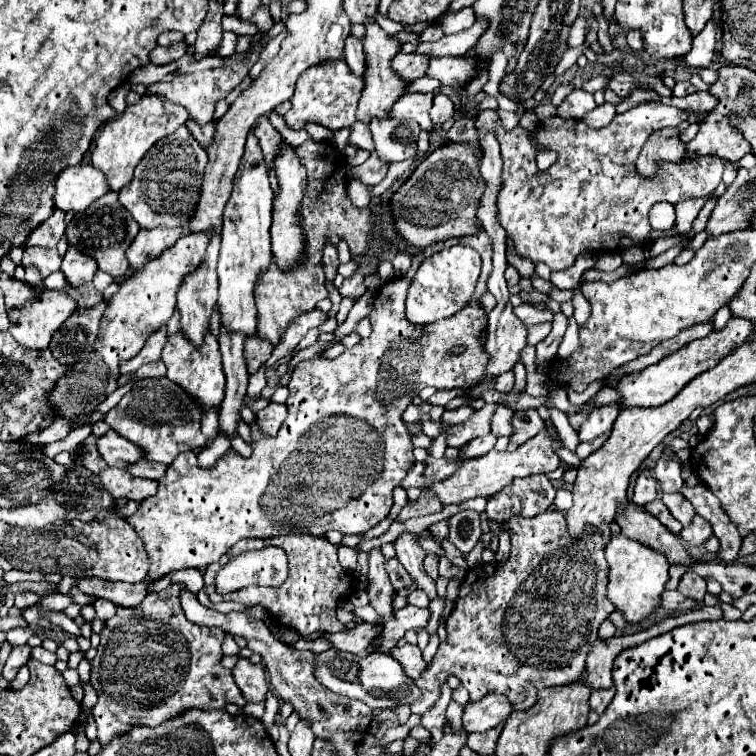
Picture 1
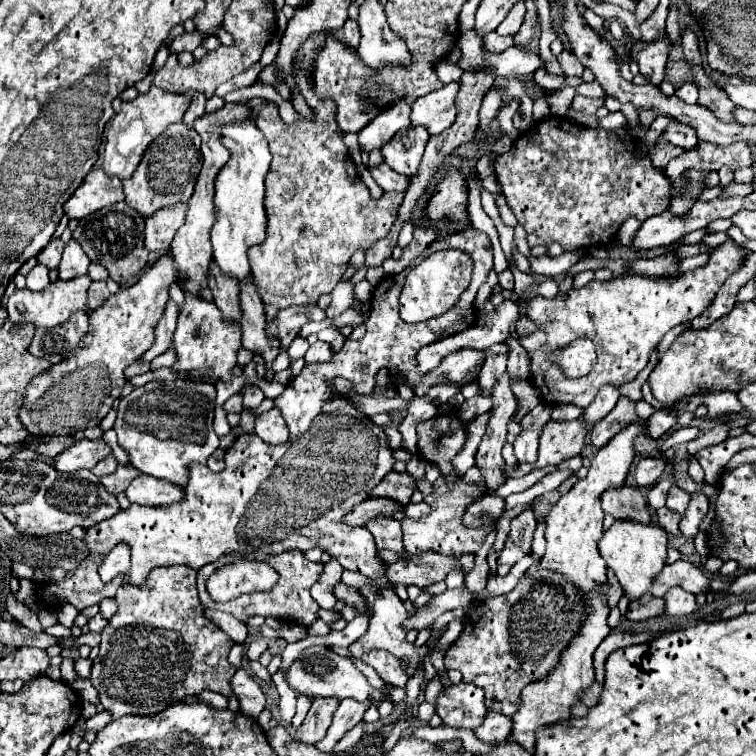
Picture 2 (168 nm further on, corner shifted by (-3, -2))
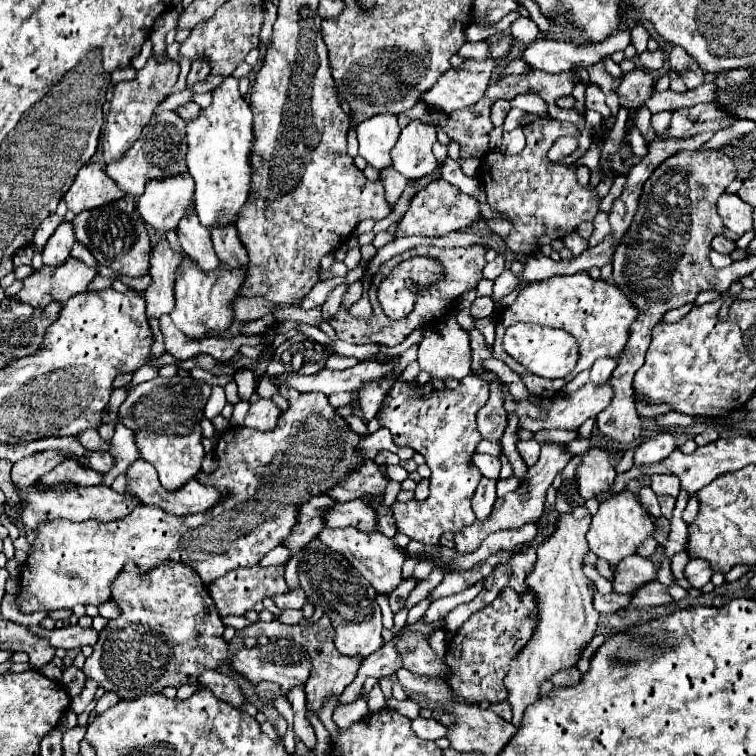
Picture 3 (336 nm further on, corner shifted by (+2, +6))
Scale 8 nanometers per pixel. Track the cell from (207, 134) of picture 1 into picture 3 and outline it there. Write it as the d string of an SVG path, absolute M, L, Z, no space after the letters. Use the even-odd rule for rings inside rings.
M195 61L195 63L191 65L191 73L189 73L189 77L187 77L187 89L193 87L197 81L201 81L201 79L207 77L207 75L209 75L209 65L207 65L205 61Z

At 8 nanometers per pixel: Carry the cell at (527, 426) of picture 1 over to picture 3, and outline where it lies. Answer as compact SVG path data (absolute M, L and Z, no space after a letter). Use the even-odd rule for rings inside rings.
M529 439L529 441L517 441L517 451L523 457L527 465L533 465L539 459L539 443Z

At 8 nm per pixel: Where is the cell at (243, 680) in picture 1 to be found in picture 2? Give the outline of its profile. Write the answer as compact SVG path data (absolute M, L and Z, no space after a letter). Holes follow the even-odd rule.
M238 669L230 679L230 687L240 701L240 713L256 719L264 709L264 693L260 685L244 669Z

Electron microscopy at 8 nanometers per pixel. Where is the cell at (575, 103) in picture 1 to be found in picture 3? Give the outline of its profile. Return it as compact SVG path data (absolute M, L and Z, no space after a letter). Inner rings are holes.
M591 83L591 85L587 87L587 91L585 91L585 109L595 109L595 111L601 113L602 123L604 123L601 124L602 127L606 129L613 127L615 119L613 119L613 115L611 115L611 109L607 107L606 95L595 83Z

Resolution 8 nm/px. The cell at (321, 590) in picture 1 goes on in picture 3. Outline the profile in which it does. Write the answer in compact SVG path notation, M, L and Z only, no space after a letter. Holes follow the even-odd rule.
M253 565L253 567L241 567L241 569L233 569L229 573L225 573L223 577L219 577L217 581L209 583L209 593L215 601L215 607L219 609L219 613L225 615L239 615L243 617L249 609L255 607L255 603L263 601L265 597L275 597L281 593L289 593L289 585L285 583L285 565L273 565L273 567L261 567L261 565Z

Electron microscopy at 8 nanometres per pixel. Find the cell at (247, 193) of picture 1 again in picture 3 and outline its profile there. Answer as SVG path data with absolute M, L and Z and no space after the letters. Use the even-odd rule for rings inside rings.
M229 75L213 91L213 103L203 109L197 119L187 123L187 167L195 179L195 209L203 227L223 229L235 225L251 189L253 143L251 107L245 97L241 97L237 79Z

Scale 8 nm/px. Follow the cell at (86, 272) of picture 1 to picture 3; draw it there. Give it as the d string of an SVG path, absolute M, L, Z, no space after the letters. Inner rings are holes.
M63 221L57 231L53 233L53 237L47 241L45 249L43 249L43 261L45 265L63 265L63 261L67 261L71 257L71 247L75 243L75 233L73 233L73 225Z

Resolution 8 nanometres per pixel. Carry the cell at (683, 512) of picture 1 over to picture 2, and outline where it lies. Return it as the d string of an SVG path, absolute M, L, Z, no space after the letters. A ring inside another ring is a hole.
M672 485L668 491L668 499L666 499L666 507L678 513L684 513L688 505L688 493L684 489L680 489L678 485Z

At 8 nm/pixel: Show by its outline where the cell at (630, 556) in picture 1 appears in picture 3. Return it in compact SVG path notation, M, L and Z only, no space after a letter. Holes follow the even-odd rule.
M625 489L621 493L617 493L615 497L605 499L599 505L599 511L593 515L591 527L587 531L587 543L591 547L591 551L605 559L613 569L619 565L619 561L623 561L625 557L631 557L637 553L637 547L655 535L655 525L651 515L645 511L645 507L635 499L635 495Z

